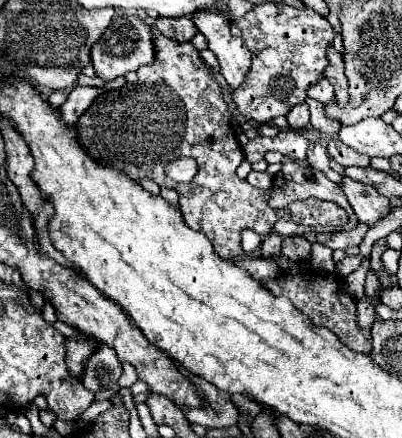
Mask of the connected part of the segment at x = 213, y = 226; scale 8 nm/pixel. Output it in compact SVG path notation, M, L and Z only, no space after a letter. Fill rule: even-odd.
M155 25L153 29L153 41L155 41L155 61L151 65L145 65L139 69L139 83L131 85L127 83L121 89L113 89L103 93L75 123L75 129L79 133L81 145L87 149L87 153L105 165L113 165L121 169L123 173L129 173L131 179L139 181L141 177L153 179L159 187L173 187L179 193L178 206L187 225L195 231L205 233L217 255L225 261L233 261L235 257L243 255L243 249L239 247L241 229L253 229L261 237L273 231L275 221L279 219L289 219L293 223L301 225L335 225L343 227L347 223L347 213L333 203L321 201L321 199L307 199L307 201L297 201L289 205L287 209L271 209L267 205L269 189L259 189L249 185L245 179L237 177L237 167L241 165L243 149L237 143L237 135L231 127L231 113L227 109L227 103L223 101L221 87L213 79L211 71L199 57L199 51L191 43L183 43L171 37L165 37ZM177 157L193 157L198 164L197 175L189 183L175 183L165 175L165 165Z

